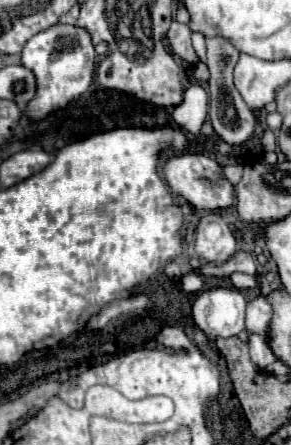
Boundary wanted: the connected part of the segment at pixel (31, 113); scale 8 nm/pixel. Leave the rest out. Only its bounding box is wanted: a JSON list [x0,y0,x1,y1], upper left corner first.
[21,24,95,122]

